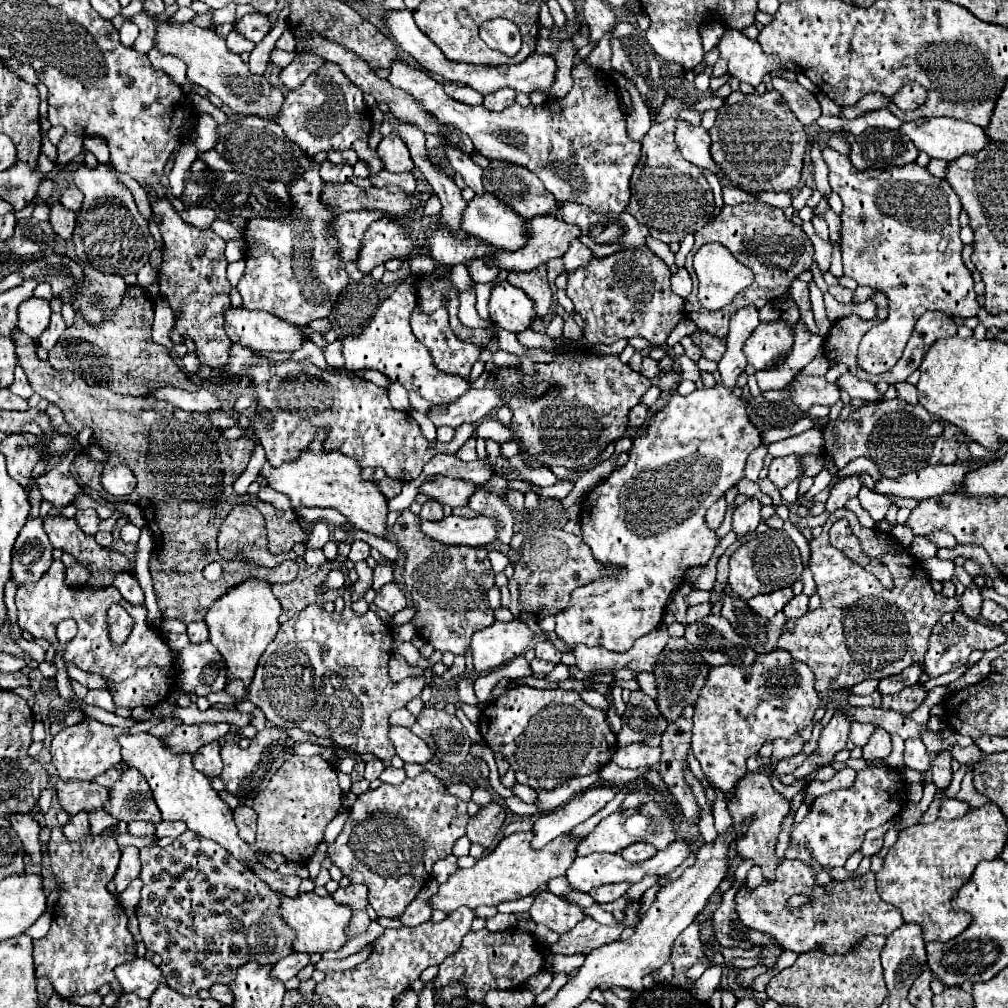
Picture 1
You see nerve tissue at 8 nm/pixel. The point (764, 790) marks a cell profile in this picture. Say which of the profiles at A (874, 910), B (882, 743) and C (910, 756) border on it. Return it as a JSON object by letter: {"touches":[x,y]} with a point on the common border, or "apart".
{"A":{"touches":[774,872]},"B":"apart","C":"apart"}

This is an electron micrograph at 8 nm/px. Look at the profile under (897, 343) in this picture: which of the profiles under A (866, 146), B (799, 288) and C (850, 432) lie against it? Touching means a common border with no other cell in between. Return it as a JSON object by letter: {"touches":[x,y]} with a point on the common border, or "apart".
{"A":{"touches":[875,168]},"B":"apart","C":"apart"}

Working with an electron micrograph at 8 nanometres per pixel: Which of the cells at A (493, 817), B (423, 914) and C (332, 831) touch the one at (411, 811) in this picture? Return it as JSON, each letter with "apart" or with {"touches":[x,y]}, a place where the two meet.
{"A":{"touches":[466,825]},"B":{"touches":[413,899]},"C":{"touches":[341,828]}}

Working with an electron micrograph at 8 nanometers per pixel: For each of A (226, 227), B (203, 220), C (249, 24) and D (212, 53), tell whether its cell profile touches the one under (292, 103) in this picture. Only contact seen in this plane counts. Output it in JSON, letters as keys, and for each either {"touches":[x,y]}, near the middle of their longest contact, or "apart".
{"A":"apart","B":"apart","C":"apart","D":{"touches":[280,108]}}

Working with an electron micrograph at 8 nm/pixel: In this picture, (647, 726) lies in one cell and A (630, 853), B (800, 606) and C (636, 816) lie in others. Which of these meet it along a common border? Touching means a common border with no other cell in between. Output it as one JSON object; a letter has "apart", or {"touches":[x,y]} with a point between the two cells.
{"A":"apart","B":"apart","C":"apart"}

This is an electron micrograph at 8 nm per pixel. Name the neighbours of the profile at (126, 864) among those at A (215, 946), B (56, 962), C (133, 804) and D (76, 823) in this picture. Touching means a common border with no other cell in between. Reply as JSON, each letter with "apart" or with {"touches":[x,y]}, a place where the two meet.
{"A":{"touches":[140,863]},"B":{"touches":[118,863]},"C":"apart","D":"apart"}

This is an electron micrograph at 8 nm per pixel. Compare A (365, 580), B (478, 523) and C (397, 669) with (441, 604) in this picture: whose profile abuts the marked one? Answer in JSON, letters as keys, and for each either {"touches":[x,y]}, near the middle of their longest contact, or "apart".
{"A":"apart","B":{"touches":[446,543]},"C":"apart"}

